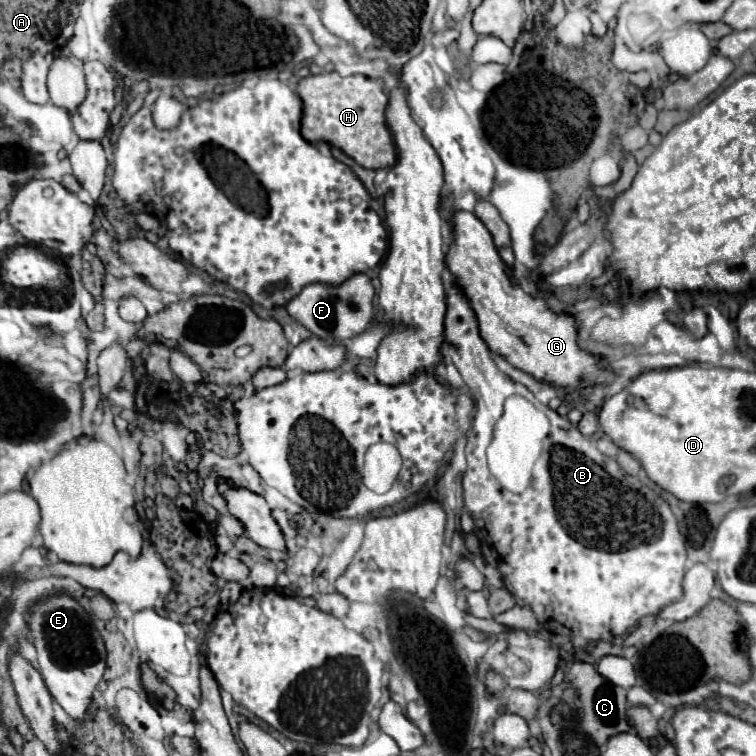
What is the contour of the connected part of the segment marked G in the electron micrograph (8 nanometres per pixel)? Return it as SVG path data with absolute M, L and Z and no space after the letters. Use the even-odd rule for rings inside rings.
M455 211L451 223L453 241L447 251L447 269L475 311L481 339L487 343L489 351L501 355L517 369L569 391L585 387L579 383L581 379L607 385L613 377L593 355L577 345L575 319L571 315L557 315L549 311L543 299L527 295L513 277L509 279L509 271L497 253L491 233L475 217L475 213Z

